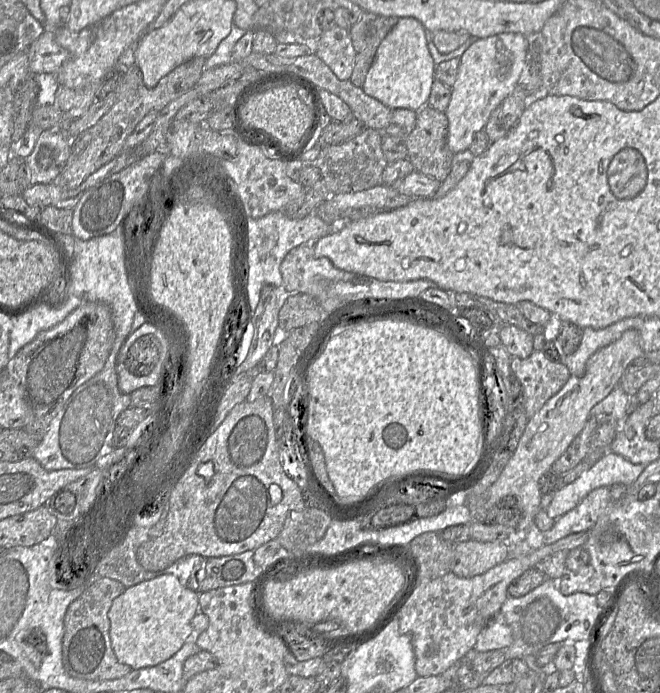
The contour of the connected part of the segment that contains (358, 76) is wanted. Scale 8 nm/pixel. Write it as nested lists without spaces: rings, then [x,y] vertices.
[[[364,12],[360,19],[349,27],[355,51],[354,67],[349,81],[355,86],[362,88],[380,43],[396,25],[398,19]]]

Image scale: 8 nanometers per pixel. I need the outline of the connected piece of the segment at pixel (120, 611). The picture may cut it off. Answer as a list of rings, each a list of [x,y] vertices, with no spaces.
[[[162,574],[128,587],[116,597],[109,610],[110,640],[116,658],[132,669],[156,666],[176,654],[192,633],[192,619],[199,608],[199,594],[185,587],[178,577]]]

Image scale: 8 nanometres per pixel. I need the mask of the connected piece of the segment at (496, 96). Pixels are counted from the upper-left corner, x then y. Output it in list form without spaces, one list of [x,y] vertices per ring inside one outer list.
[[[501,33],[475,39],[459,58],[455,83],[451,87],[451,99],[445,110],[448,119],[447,144],[453,155],[471,146],[475,134],[484,129],[493,110],[517,87],[521,74],[529,61],[529,38],[520,33]]]

